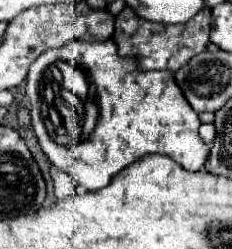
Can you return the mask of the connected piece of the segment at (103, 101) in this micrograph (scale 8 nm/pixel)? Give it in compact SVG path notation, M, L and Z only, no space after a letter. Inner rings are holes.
M111 40L105 42L69 42L61 50L47 50L41 54L29 68L27 76L27 98L31 108L33 132L39 140L41 150L53 166L67 172L75 186L83 192L97 192L107 186L111 178L121 172L125 166L137 162L147 154L163 154L179 162L181 168L189 172L199 172L207 160L209 146L199 136L199 116L185 102L181 88L177 88L171 72L141 72L133 66L131 58L121 58L117 46ZM53 62L71 62L71 64L89 64L89 82L97 90L97 126L87 142L77 148L57 146L43 124L41 118L41 82L45 72Z

